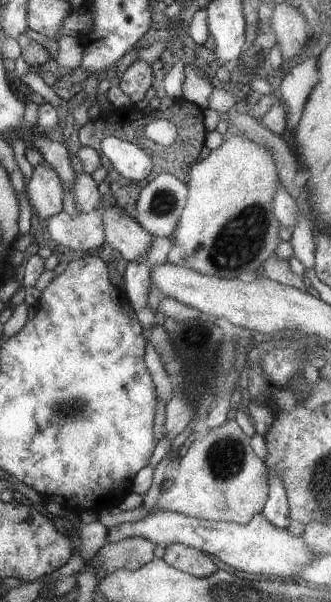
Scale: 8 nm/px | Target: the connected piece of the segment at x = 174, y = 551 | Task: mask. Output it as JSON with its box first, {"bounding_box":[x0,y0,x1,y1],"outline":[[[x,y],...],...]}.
{"bounding_box":[161,544,217,578],"outline":[[[168,544],[161,558],[170,567],[194,577],[203,578],[217,569],[207,553],[184,544]]]}

